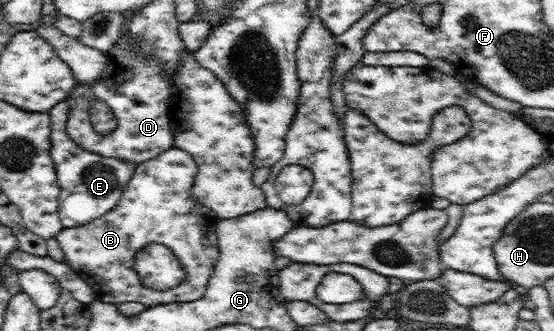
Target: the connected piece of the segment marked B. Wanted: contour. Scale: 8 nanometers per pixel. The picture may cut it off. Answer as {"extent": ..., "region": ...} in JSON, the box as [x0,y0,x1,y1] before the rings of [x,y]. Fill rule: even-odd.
{"extent":[55,146,220,308],"region":[[[176,146],[158,154],[154,159],[144,161],[135,168],[134,174],[124,194],[112,210],[101,218],[96,218],[86,225],[62,228],[55,239],[64,252],[66,263],[76,271],[80,279],[89,283],[95,291],[95,299],[108,304],[140,302],[147,308],[170,303],[197,301],[205,296],[205,291],[216,261],[220,255],[217,239],[217,223],[220,217],[210,207],[201,205],[192,198],[192,185],[197,175],[197,164],[186,151]],[[150,242],[158,242],[168,246],[179,259],[186,272],[186,278],[176,287],[157,291],[145,286],[134,269],[134,254]]]}

